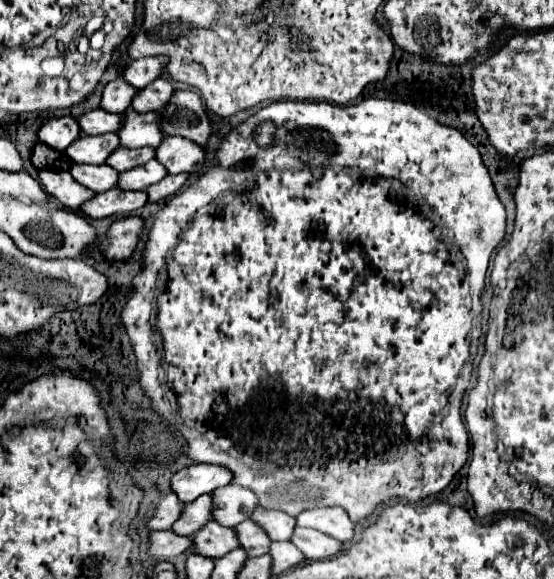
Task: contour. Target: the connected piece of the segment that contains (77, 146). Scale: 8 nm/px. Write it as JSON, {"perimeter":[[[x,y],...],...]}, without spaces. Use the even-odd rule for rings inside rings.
{"perimeter":[[[82,135],[76,143],[72,143],[72,147],[66,149],[68,157],[74,163],[88,163],[88,165],[102,165],[106,163],[106,159],[120,147],[120,139],[118,135]]]}

